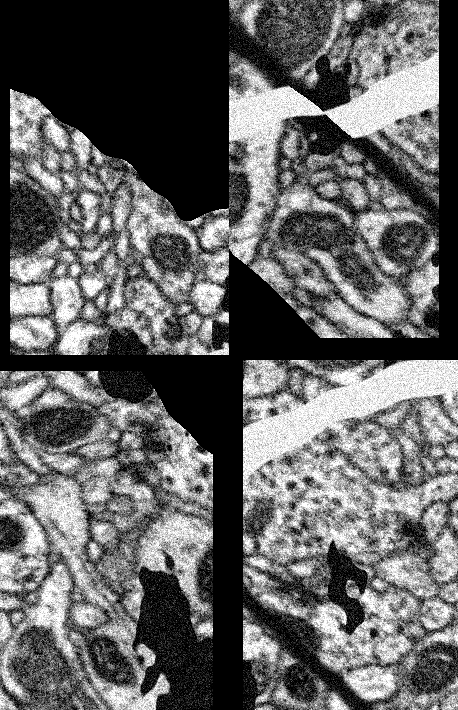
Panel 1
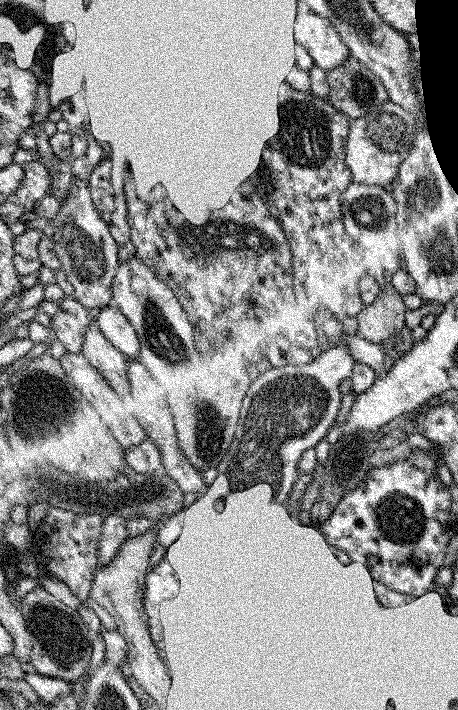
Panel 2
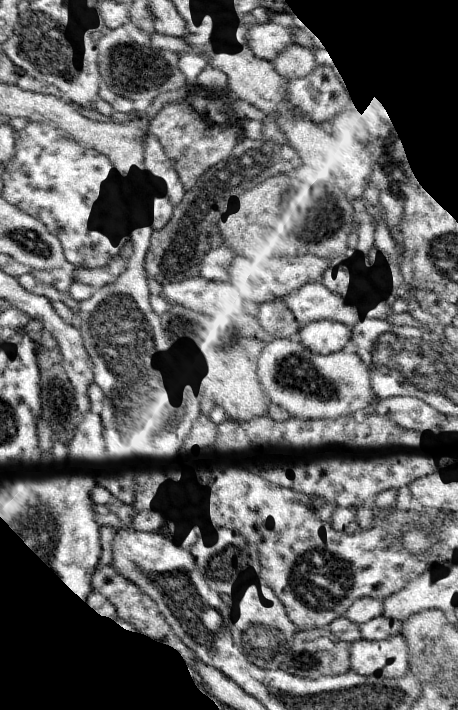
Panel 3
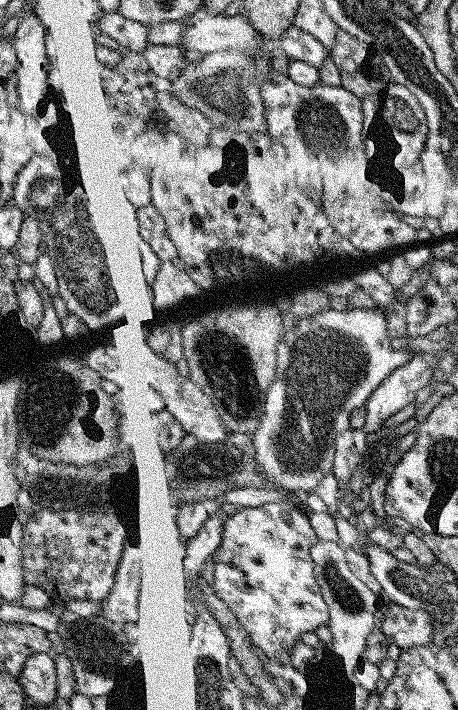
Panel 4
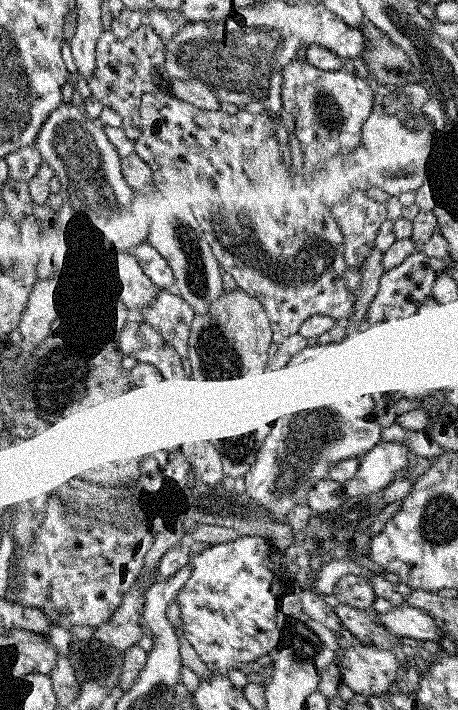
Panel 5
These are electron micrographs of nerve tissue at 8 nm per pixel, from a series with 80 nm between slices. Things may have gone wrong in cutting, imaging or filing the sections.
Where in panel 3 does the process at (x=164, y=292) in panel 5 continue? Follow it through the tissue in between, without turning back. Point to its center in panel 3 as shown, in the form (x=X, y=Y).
(x=276, y=321)

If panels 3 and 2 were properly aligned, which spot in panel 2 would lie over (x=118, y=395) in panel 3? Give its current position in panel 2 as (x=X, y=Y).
(x=296, y=439)

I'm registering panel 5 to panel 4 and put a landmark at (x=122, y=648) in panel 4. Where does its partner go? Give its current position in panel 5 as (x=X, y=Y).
(x=120, y=666)

